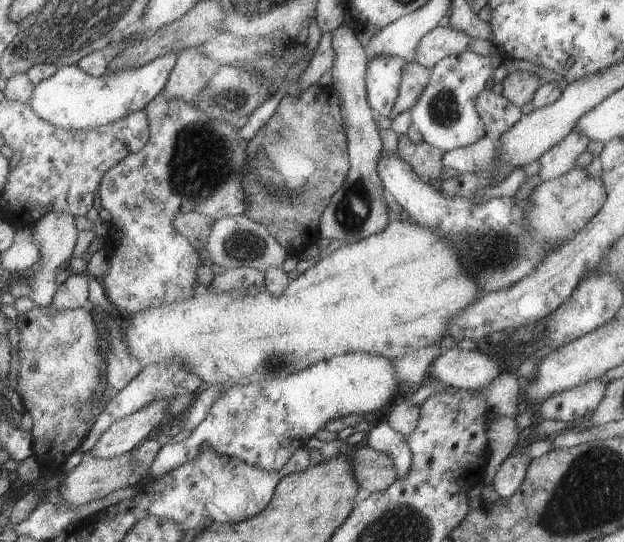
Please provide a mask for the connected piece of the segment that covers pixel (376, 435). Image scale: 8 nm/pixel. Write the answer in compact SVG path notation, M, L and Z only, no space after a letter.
M379 422L366 435L365 444L373 450L386 454L391 458L391 464L397 474L396 480L405 478L411 466L411 451L406 437L395 432L386 422Z

